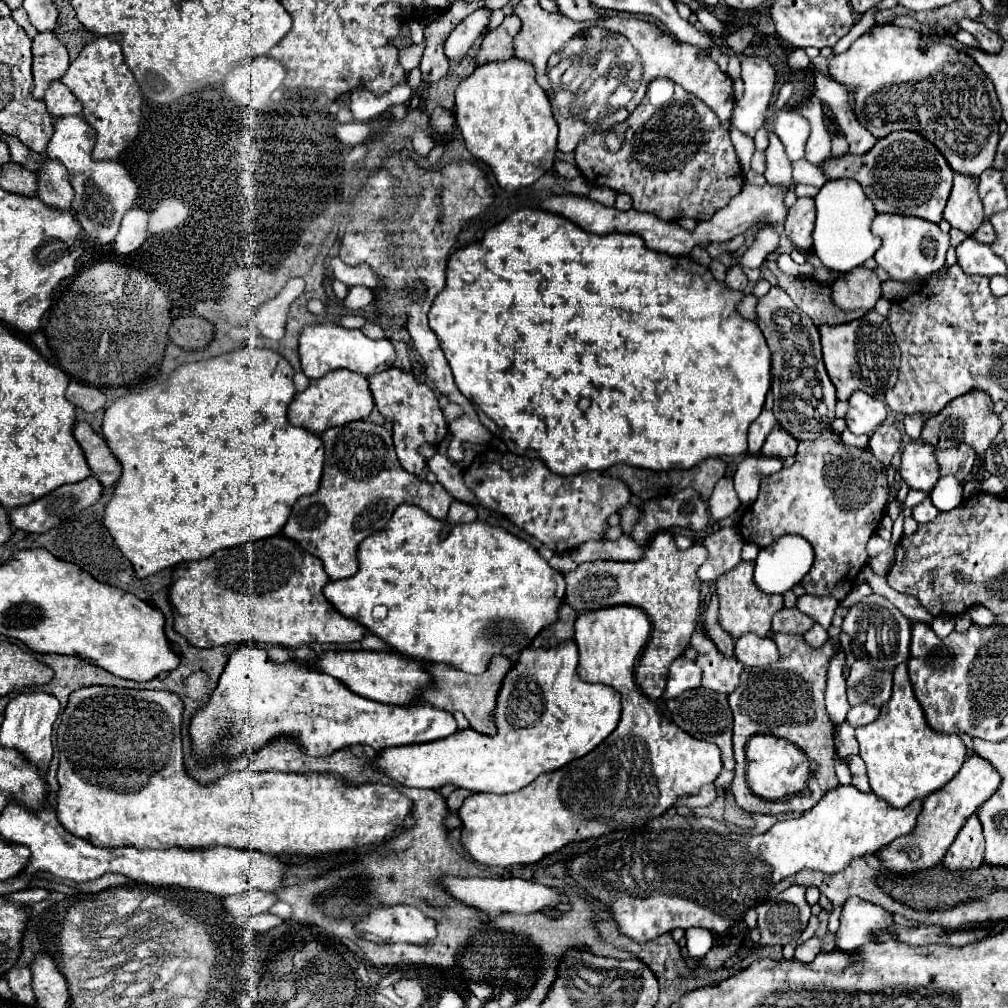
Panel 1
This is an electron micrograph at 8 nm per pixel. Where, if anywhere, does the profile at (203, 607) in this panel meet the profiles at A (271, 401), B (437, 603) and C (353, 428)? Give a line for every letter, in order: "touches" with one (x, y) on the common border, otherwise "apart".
A: touches (226, 548)
B: touches (338, 612)
C: touches (308, 552)

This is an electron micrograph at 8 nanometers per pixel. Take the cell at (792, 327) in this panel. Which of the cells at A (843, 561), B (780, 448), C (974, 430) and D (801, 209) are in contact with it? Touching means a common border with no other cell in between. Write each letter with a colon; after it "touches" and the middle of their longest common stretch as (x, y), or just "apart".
A: touches (816, 437)
B: touches (788, 431)
C: apart
D: apart

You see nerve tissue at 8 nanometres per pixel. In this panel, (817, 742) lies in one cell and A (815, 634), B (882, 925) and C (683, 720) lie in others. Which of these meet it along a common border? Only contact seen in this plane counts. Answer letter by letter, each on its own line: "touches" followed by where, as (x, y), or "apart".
A: touches (813, 646)
B: apart
C: touches (733, 756)

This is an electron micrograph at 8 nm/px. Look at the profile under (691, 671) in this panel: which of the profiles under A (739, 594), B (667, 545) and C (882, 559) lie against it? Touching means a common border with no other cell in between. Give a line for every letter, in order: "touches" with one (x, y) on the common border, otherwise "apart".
A: apart
B: touches (666, 674)
C: apart

